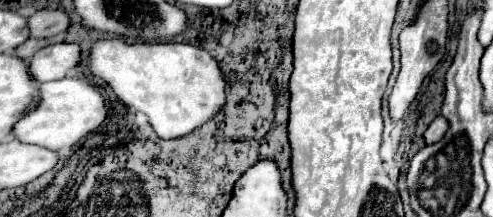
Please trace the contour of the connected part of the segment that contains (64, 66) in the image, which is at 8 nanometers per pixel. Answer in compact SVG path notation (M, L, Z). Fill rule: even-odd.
M50 44L40 48L28 60L28 74L36 82L62 80L68 70L72 70L80 60L78 44Z

